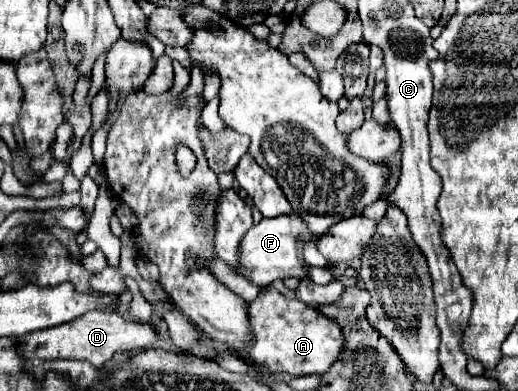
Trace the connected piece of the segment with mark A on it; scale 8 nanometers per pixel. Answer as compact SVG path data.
M269 286L253 302L249 302L247 316L253 340L247 348L243 348L241 356L273 374L323 374L335 360L339 360L339 350L343 346L341 328L315 306L303 304L297 298L289 300Z

